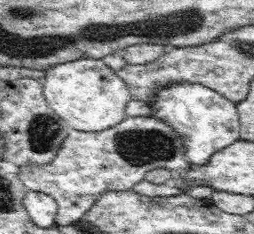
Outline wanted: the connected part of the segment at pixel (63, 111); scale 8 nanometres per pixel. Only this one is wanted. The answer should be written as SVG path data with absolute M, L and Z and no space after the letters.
M80 58L52 65L40 81L48 106L74 130L102 131L126 119L126 103L132 99L131 93L117 72L100 59Z

